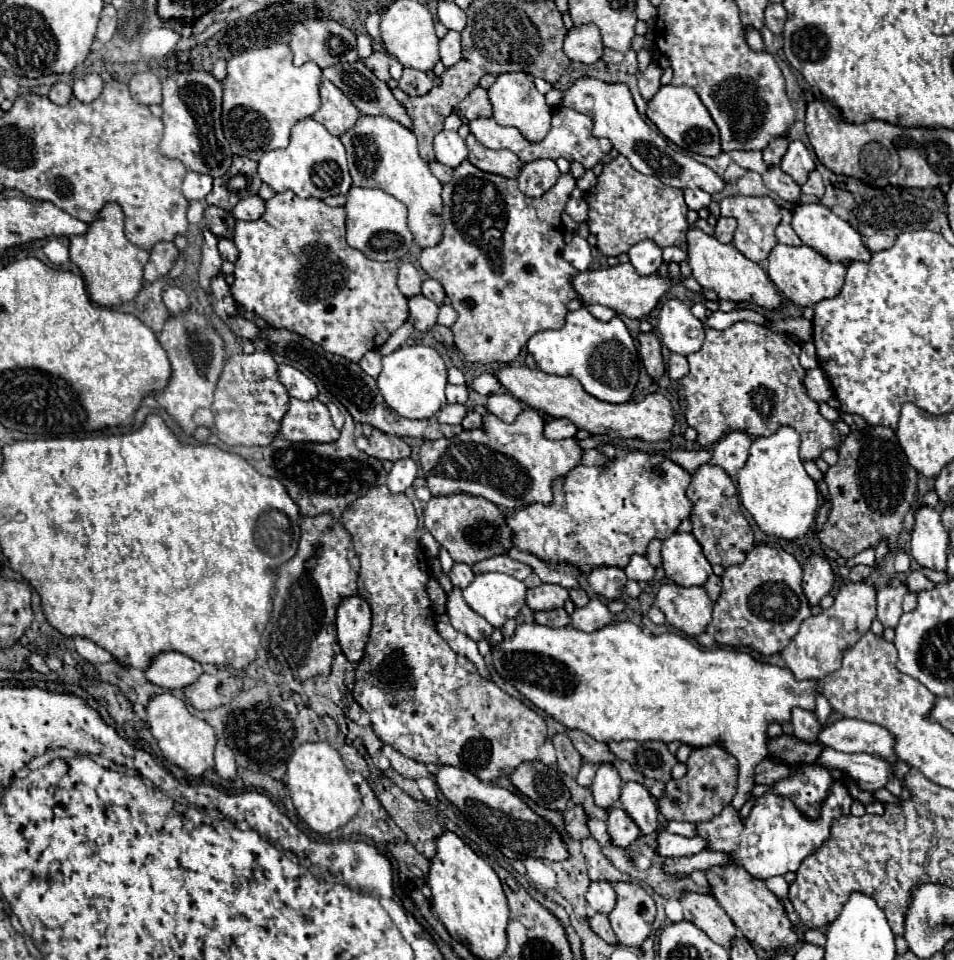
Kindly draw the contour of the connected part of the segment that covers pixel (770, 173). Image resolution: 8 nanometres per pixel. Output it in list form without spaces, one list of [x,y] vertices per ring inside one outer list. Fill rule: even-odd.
[[[779,166],[767,168],[763,172],[763,182],[767,184],[769,190],[777,192],[789,204],[797,204],[801,200],[801,186],[797,186],[791,180],[791,176],[787,176]]]

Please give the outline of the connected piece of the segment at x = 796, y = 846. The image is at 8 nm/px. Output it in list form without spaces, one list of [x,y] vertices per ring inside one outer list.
[[[835,782],[829,798],[823,802],[821,816],[817,820],[809,820],[793,806],[789,798],[766,792],[757,799],[749,818],[741,820],[735,808],[723,808],[721,814],[697,824],[697,836],[707,840],[707,850],[725,852],[733,864],[747,868],[753,878],[767,880],[773,876],[783,876],[785,872],[795,872],[803,858],[829,838],[831,820],[849,814],[851,802],[853,798],[849,798],[845,786]]]

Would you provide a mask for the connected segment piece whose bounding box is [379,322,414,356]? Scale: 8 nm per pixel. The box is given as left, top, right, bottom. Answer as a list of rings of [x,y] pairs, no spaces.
[[[409,322],[403,324],[395,333],[393,333],[389,339],[379,349],[383,356],[394,352],[403,346],[406,340],[410,337],[414,328]]]

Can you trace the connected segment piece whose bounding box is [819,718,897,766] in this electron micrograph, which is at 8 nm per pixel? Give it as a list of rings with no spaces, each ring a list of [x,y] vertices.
[[[841,718],[821,730],[819,742],[839,752],[867,752],[887,760],[891,766],[897,762],[897,754],[893,750],[895,736],[879,724]]]

